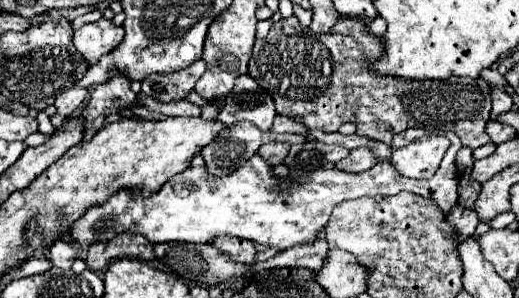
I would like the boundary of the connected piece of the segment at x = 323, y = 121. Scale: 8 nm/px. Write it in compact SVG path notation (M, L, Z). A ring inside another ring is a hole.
M297 17L279 19L271 25L265 39L255 41L253 55L249 61L249 75L273 97L277 113L287 117L303 117L303 125L309 129L321 129L325 133L337 131L343 123L351 121L357 125L357 135L365 135L371 139L379 139L383 143L391 143L391 137L409 129L409 127L427 127L427 129L443 129L459 135L461 143L469 149L477 149L489 143L489 135L485 125L489 121L491 111L491 85L477 77L449 77L449 85L445 81L413 81L391 75L373 73L373 61L379 61L385 51L385 39L367 31L367 25L353 17L343 17L335 23L329 33L313 33L307 27L301 27ZM311 47L317 47L311 57Z

